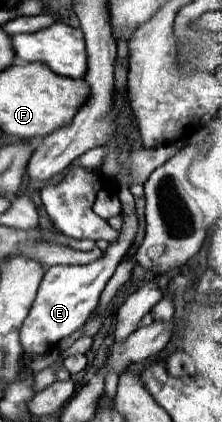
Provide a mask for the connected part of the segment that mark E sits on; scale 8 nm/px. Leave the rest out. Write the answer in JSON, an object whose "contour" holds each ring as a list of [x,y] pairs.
{"contour":[[[122,214],[122,216],[124,216],[124,228],[120,232],[120,240],[110,244],[110,248],[104,252],[104,258],[86,266],[58,264],[46,270],[40,282],[36,300],[32,302],[32,308],[20,328],[20,344],[24,354],[44,354],[52,346],[56,346],[62,338],[80,330],[90,318],[90,314],[96,310],[106,282],[112,278],[116,266],[126,256],[126,250],[134,242],[134,236],[138,230],[138,220],[134,214]]]}

